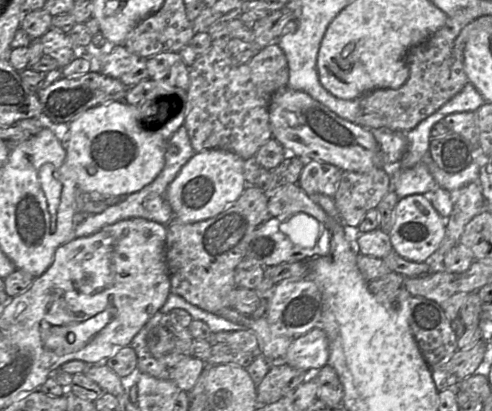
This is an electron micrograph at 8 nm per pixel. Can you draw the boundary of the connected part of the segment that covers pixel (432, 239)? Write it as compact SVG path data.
M415 194L398 200L393 211L393 226L389 231L393 250L409 261L426 262L440 247L446 234L447 221L425 195Z

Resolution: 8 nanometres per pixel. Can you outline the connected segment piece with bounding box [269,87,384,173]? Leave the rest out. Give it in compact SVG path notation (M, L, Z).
M289 87L277 91L269 106L272 137L287 152L332 164L342 171L368 173L383 169L383 154L369 129L347 121L302 91Z

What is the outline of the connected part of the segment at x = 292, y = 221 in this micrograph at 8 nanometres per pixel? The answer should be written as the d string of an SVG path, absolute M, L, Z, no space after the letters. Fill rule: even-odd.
M299 212L282 222L280 231L295 245L313 248L320 237L320 224L311 215Z

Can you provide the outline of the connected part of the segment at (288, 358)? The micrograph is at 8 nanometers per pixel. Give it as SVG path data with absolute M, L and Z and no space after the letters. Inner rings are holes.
M315 327L293 340L283 361L296 369L308 371L324 367L328 364L329 356L328 337L320 327Z

